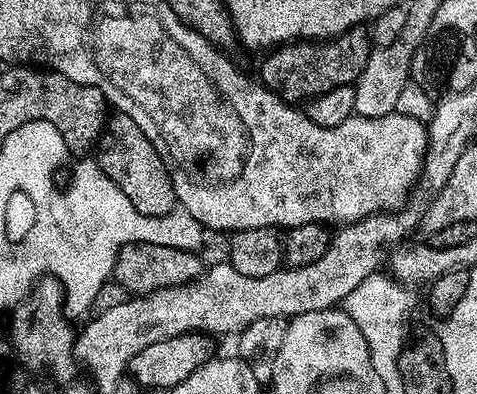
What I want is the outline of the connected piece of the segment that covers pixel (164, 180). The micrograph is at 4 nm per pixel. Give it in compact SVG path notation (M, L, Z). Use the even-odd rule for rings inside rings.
M111 113L106 123L102 125L102 132L96 143L96 161L98 167L110 177L112 184L142 214L166 214L176 206L174 185L170 179L170 169L166 166L161 152L140 132L140 124L132 120L132 116Z

